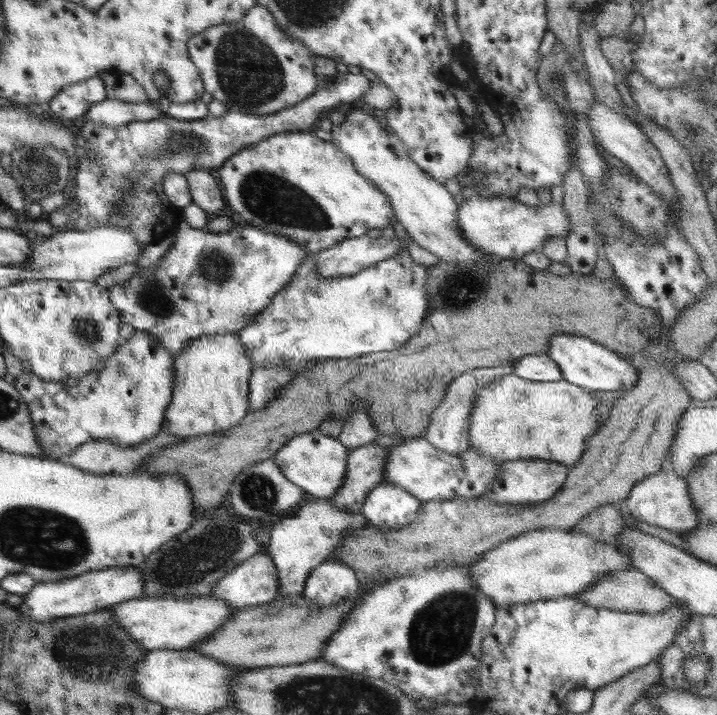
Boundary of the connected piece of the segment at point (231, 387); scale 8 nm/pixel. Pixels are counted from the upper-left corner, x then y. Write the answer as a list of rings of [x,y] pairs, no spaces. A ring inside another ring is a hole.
[[[238,332],[226,335],[206,335],[186,343],[180,355],[174,360],[174,384],[172,384],[172,402],[168,404],[161,429],[173,436],[185,440],[192,437],[216,435],[233,428],[250,411],[248,405],[248,382],[252,374],[252,361],[246,355],[244,345],[240,343]]]

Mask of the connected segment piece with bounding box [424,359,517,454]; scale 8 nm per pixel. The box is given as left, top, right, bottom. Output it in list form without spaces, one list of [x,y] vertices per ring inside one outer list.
[[[517,359],[506,364],[500,364],[490,368],[477,368],[472,371],[464,372],[456,377],[446,391],[446,396],[442,402],[432,411],[430,426],[424,433],[424,438],[433,444],[434,447],[448,452],[448,454],[458,454],[470,448],[470,410],[476,402],[478,391],[482,390],[484,384],[490,384],[502,376],[512,373],[512,368],[516,366]]]

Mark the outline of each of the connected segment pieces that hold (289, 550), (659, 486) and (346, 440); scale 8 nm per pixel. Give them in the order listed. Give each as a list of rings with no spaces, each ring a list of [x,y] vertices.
[[[314,499],[300,506],[298,515],[284,517],[274,525],[270,536],[266,537],[265,552],[272,557],[278,571],[278,599],[296,597],[303,594],[309,574],[324,561],[330,560],[340,540],[344,541],[348,530],[358,530],[369,526],[368,519],[362,513],[353,513],[336,507],[330,499]]]
[[[666,468],[635,484],[626,499],[626,504],[634,518],[673,532],[688,531],[698,524],[698,511],[692,503],[686,479]]]
[[[358,400],[354,402],[354,411],[346,417],[343,429],[337,439],[350,450],[370,444],[380,435],[368,417],[366,403]]]

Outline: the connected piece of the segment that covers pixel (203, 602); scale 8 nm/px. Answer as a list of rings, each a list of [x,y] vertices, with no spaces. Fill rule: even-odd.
[[[202,595],[184,598],[143,596],[116,604],[109,610],[114,615],[116,623],[129,634],[129,637],[146,646],[146,649],[185,650],[192,649],[221,630],[230,620],[232,612],[238,609],[230,608],[230,603],[224,602],[224,599]]]

